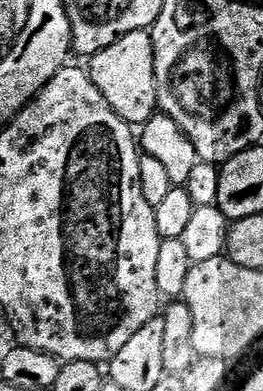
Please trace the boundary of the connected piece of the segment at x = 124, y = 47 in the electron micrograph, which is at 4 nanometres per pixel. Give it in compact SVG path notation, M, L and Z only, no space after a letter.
M147 30L130 32L110 48L102 48L93 58L87 59L86 69L92 78L92 83L102 92L106 104L118 112L123 122L133 128L143 127L145 122L157 113L156 81L154 80L154 44L152 35Z

